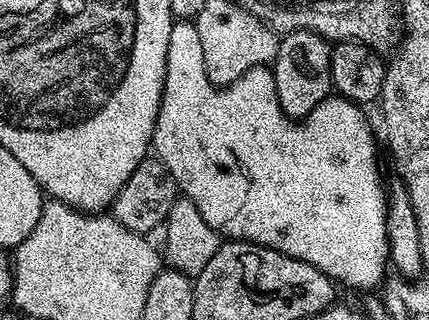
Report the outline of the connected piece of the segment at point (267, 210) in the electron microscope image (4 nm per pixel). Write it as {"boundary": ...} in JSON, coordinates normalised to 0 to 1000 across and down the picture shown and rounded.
{"boundary":[[[408,63],[401,66],[399,97],[394,100],[394,163],[389,166],[389,209],[385,213],[385,250],[380,253],[380,309],[371,328],[366,350],[366,375],[361,378],[361,409],[352,428],[352,450],[357,459],[359,491],[385,513],[385,525],[396,538],[399,553],[408,559],[410,584],[422,597],[424,616],[438,619],[441,628],[457,644],[459,659],[492,716],[501,719],[513,738],[529,750],[545,750],[552,756],[587,756],[601,769],[618,775],[636,775],[646,788],[655,788],[664,800],[683,800],[704,819],[730,825],[730,838],[739,838],[748,850],[758,850],[758,863],[767,863],[772,878],[788,888],[793,897],[821,894],[828,906],[839,913],[872,909],[874,891],[881,897],[895,878],[897,859],[893,853],[907,844],[907,784],[902,778],[902,613],[897,603],[897,569],[883,559],[883,481],[874,472],[874,431],[865,422],[865,394],[855,384],[855,369],[844,356],[839,334],[830,322],[814,316],[809,306],[793,306],[788,300],[765,300],[748,325],[739,325],[739,338],[730,338],[730,350],[720,350],[716,366],[704,375],[681,375],[664,347],[655,338],[655,325],[646,313],[646,275],[641,272],[639,228],[622,206],[592,206],[580,225],[571,225],[571,238],[562,238],[543,263],[524,272],[508,272],[483,247],[483,228],[473,222],[473,178],[469,175],[469,125],[459,116],[459,88],[452,66],[445,63]]]}

